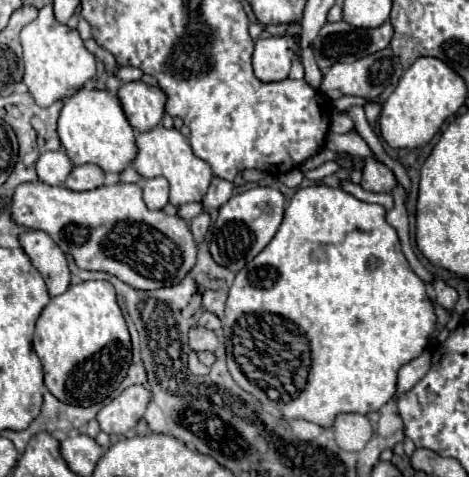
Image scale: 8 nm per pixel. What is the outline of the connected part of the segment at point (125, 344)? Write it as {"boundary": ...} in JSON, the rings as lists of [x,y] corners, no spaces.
{"boundary":[[[84,281],[80,285],[70,285],[62,295],[52,297],[36,323],[34,351],[38,353],[44,367],[44,383],[56,399],[80,407],[108,401],[126,377],[128,365],[132,361],[130,333],[124,315],[116,303],[114,287],[108,281]]]}

